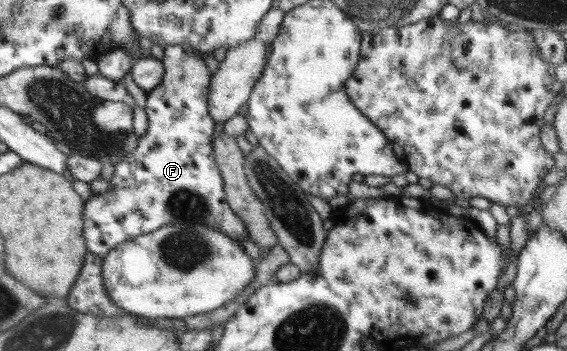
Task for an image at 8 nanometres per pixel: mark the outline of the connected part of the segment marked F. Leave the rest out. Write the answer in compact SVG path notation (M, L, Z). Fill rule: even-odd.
M178 44L164 47L162 63L166 70L162 82L150 91L146 98L146 134L139 138L134 152L115 165L111 178L112 188L108 192L92 196L84 204L82 238L85 240L87 252L96 256L105 257L109 250L119 244L157 231L167 224L203 224L208 228L217 228L240 245L241 240L248 234L242 219L226 204L223 178L213 159L211 139L215 124L205 105L212 75L206 70L205 62L200 56L187 54L182 45Z

